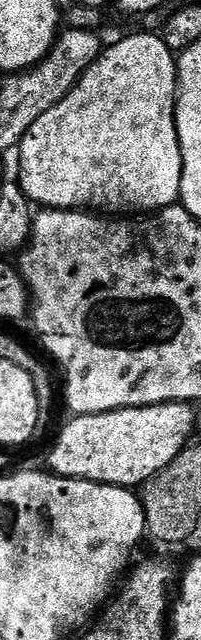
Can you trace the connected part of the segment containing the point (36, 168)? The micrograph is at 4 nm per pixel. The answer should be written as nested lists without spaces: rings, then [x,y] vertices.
[[[139,32],[136,36],[127,36],[115,45],[104,47],[103,53],[89,66],[89,70],[73,86],[73,90],[57,106],[45,110],[19,143],[19,176],[17,183],[23,188],[28,201],[40,209],[66,208],[68,210],[94,210],[99,214],[106,214],[111,218],[131,218],[136,214],[154,214],[162,208],[170,208],[179,200],[181,190],[181,150],[175,129],[175,89],[177,87],[177,56],[171,52],[169,46],[163,41],[162,35],[150,36],[147,32]]]

